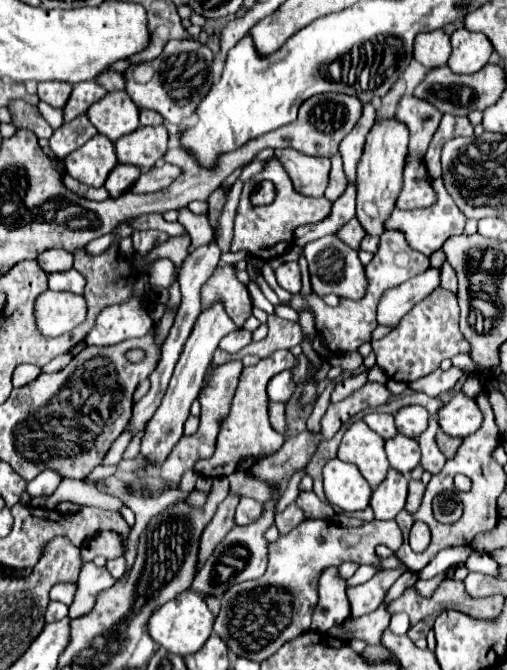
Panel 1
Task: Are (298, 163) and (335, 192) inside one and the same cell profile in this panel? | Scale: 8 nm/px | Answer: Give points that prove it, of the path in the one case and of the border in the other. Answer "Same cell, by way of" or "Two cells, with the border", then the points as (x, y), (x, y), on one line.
Two cells, with the border (323, 197), (323, 195), (325, 194), (325, 189), (328, 187), (329, 184), (329, 171), (331, 170), (331, 159)

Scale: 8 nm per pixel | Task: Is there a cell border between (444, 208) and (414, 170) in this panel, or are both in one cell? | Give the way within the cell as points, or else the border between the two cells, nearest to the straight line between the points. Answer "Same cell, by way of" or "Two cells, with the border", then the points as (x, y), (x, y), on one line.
Two cells, with the border (394, 208), (400, 210), (413, 210), (419, 207), (427, 208), (436, 204), (437, 194), (435, 188), (433, 187), (434, 180)

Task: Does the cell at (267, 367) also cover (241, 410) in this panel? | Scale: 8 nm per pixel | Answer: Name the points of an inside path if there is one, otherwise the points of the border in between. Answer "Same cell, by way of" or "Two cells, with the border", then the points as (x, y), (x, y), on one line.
Same cell, by way of (256, 389)

